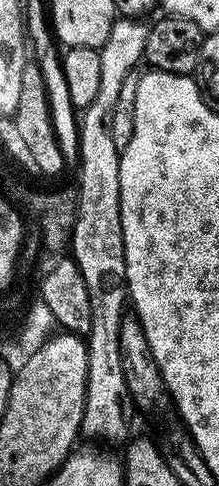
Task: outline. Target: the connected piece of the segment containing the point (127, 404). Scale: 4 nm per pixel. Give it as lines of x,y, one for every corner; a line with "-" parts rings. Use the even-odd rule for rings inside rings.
135,17
116,18
109,29
109,37
98,48
101,85
97,88
97,97
93,97
91,104
81,111
83,120
79,123
79,191
77,190
75,228
71,230
69,244
70,258
79,266
89,291
92,313
92,324
85,336
89,373
85,385
81,431
91,439
108,439
111,443
121,442
120,444
132,434
133,404
129,385
125,385
125,369
121,361
121,321
125,314
123,303
125,307
129,296
125,273
125,245
121,233
121,153
113,141
113,113
121,89
128,82
127,74
143,59
147,28
146,22
143,23

